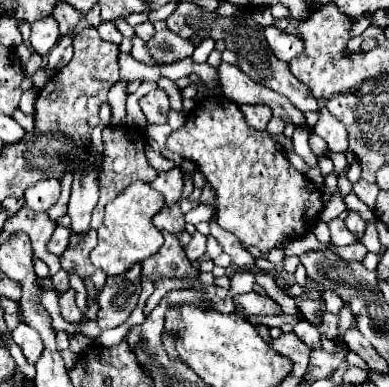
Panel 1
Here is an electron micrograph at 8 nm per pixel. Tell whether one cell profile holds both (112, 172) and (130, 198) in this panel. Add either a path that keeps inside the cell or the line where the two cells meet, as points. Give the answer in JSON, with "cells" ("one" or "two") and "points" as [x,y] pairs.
{"cells":"two","points":[[98,230],[104,219],[105,205],[115,199],[119,193],[122,193],[122,190],[129,183],[139,180],[151,184]]}

